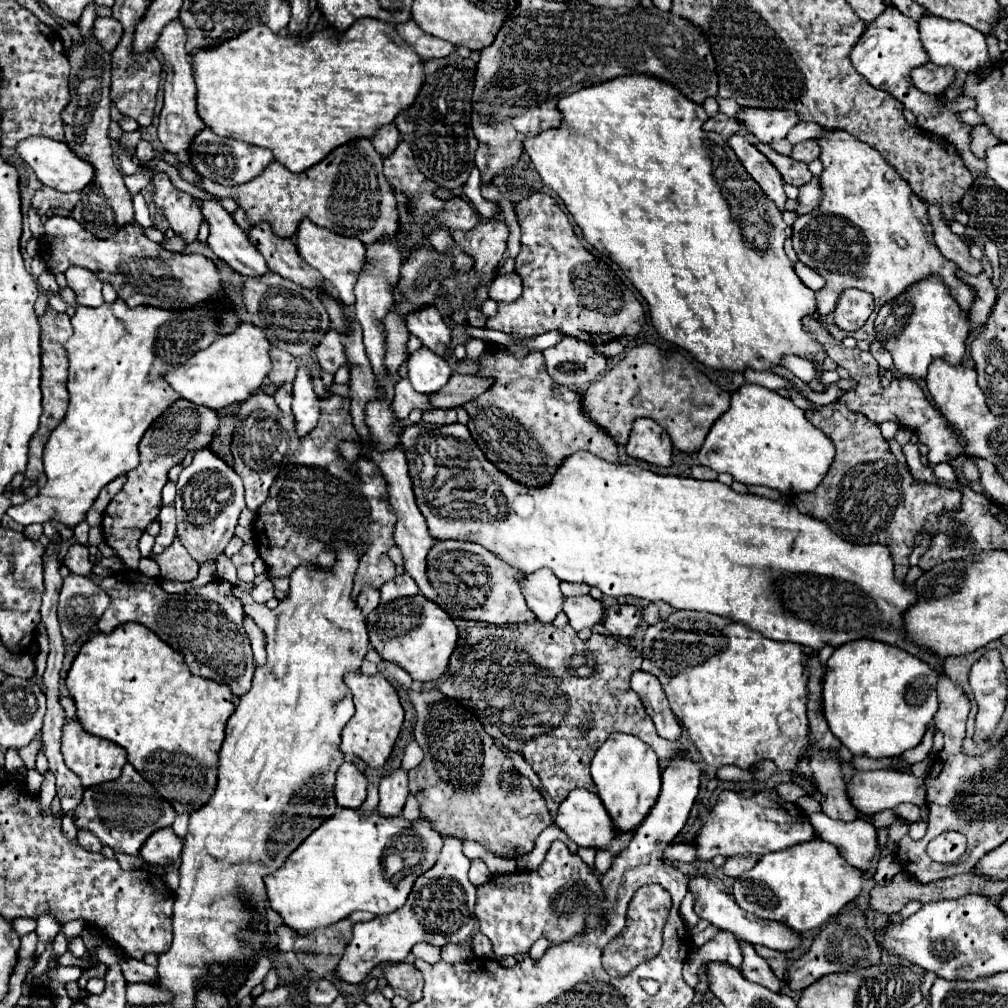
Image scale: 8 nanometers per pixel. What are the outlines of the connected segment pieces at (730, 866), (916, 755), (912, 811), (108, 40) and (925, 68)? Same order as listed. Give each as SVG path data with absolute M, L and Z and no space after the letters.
M740 854L740 856L732 856L726 860L724 864L724 874L726 876L732 876L732 878L738 878L740 874L748 872L750 868L754 868L754 864L758 862L758 854Z
M930 726L921 743L918 744L916 748L908 750L906 754L902 754L902 758L904 758L908 764L912 764L912 762L920 762L930 755L933 747L934 730L936 730L936 726Z
M900 804L900 806L894 808L894 810L896 810L896 814L898 814L902 820L908 820L908 822L916 822L916 820L922 818L920 808L914 804Z
M98 18L96 22L94 22L94 36L96 36L96 40L106 48L106 50L114 50L116 46L118 46L118 42L120 42L120 38L122 38L122 34L124 34L124 28L122 28L122 24L116 20L116 18Z
M926 62L912 70L912 82L920 92L940 96L946 86L954 80L954 68L950 66L936 66L932 62Z

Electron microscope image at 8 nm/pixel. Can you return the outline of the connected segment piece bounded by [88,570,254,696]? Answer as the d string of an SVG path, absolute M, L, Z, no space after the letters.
M118 572L108 578L88 574L108 596L112 604L98 622L100 632L112 632L126 622L140 622L150 628L158 638L182 652L192 674L224 682L232 688L232 694L244 696L250 690L254 676L254 660L248 636L244 632L244 610L236 596L232 596L232 584L226 580L214 580L202 588L190 588L182 594L168 594L158 578L148 578L140 572Z

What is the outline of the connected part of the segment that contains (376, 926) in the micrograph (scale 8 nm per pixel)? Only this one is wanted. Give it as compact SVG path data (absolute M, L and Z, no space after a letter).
M446 834L444 848L436 864L414 882L414 888L400 912L354 924L352 940L346 946L340 966L336 968L336 976L340 980L358 984L364 982L372 968L382 962L404 962L416 942L428 942L432 946L466 942L476 928L474 906L478 900L478 888L470 882L468 870L470 860L462 852L462 842Z

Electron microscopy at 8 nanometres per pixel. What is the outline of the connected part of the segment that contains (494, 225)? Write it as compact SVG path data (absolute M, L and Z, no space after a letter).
M498 218L482 220L470 232L452 232L460 250L474 260L474 268L482 274L482 282L488 284L504 258L506 240L510 236L508 224Z

